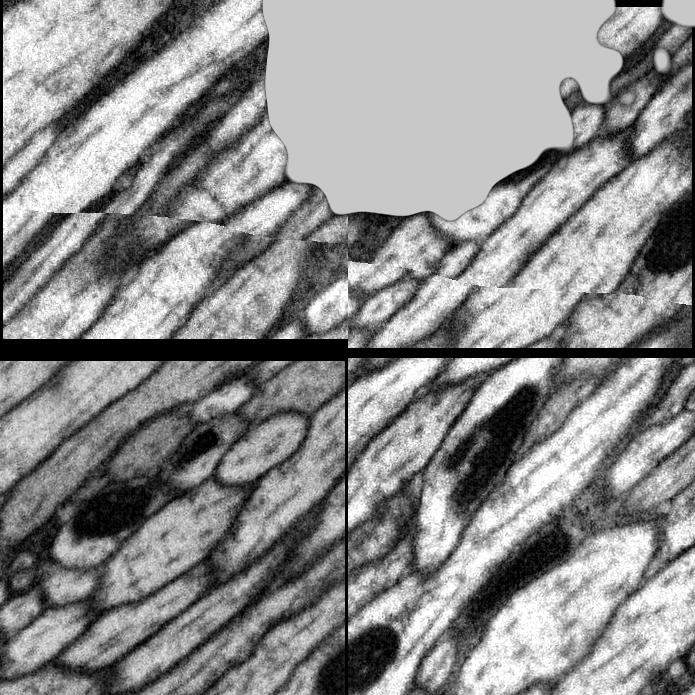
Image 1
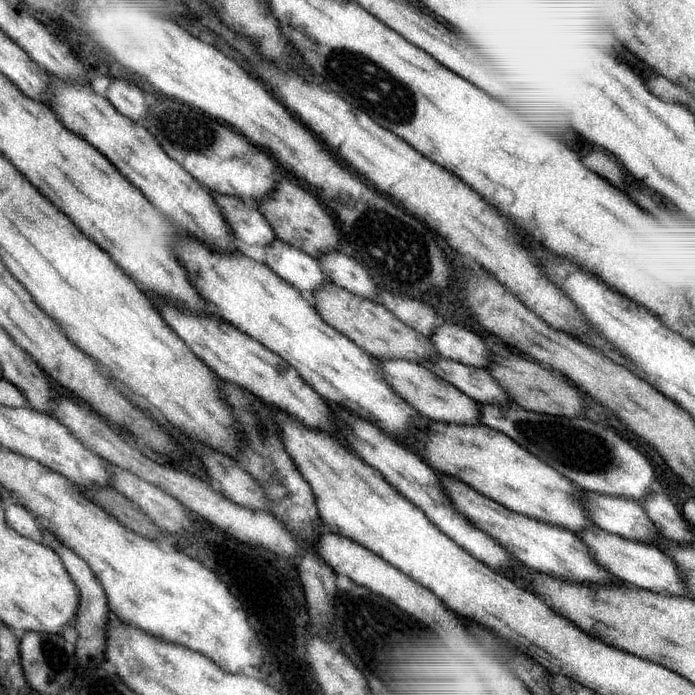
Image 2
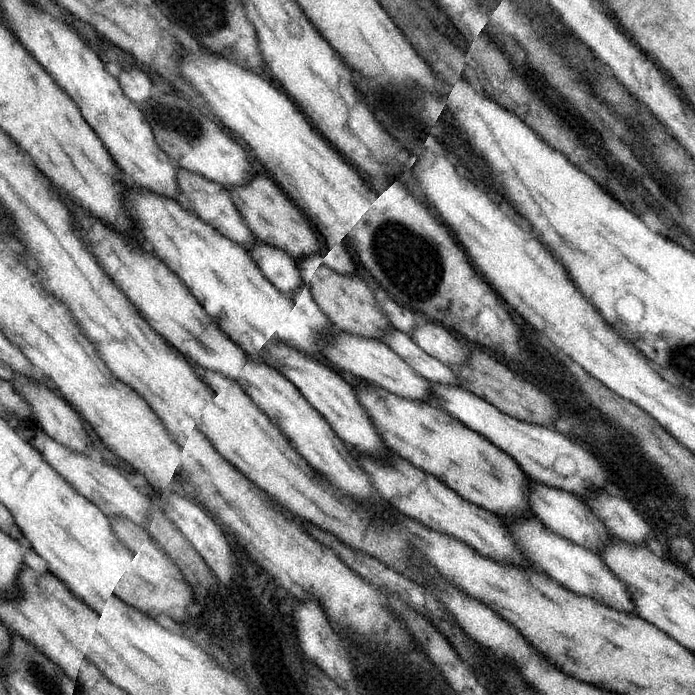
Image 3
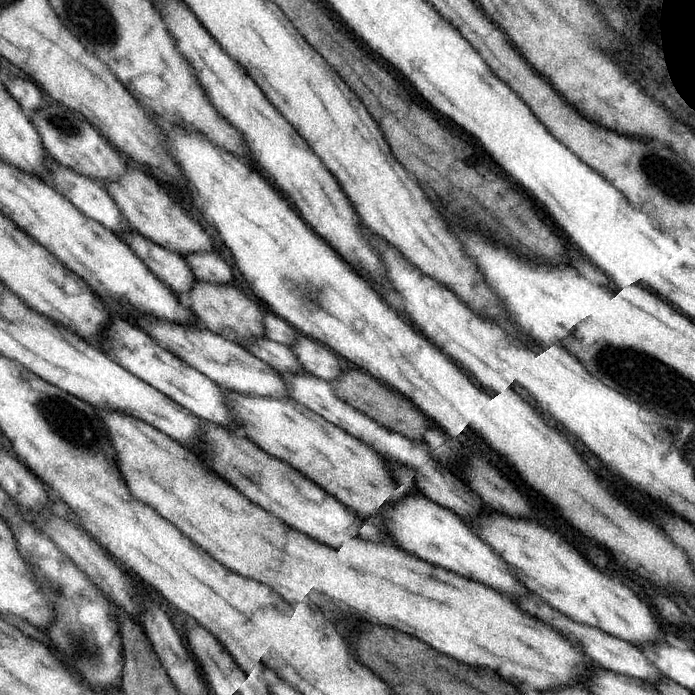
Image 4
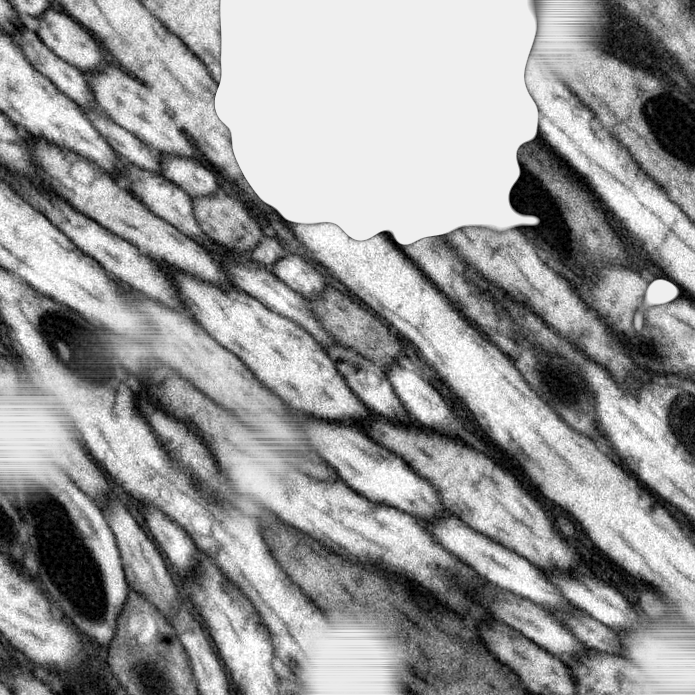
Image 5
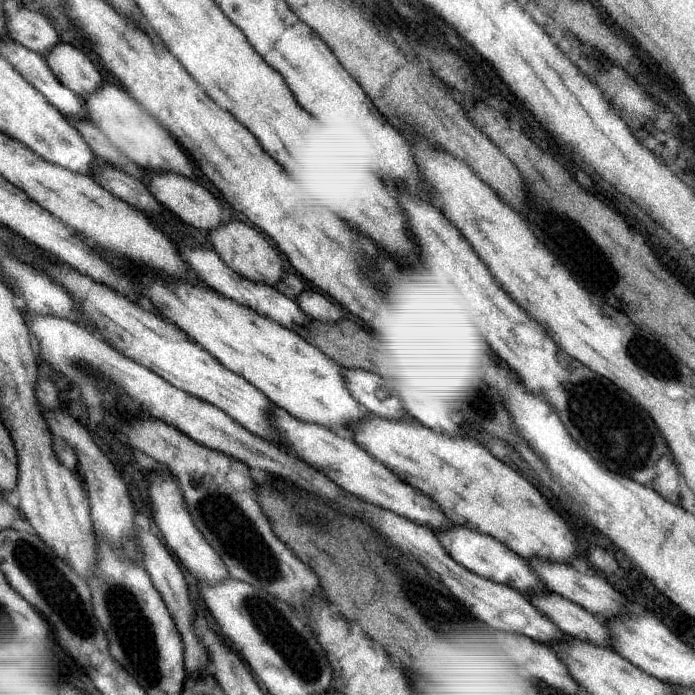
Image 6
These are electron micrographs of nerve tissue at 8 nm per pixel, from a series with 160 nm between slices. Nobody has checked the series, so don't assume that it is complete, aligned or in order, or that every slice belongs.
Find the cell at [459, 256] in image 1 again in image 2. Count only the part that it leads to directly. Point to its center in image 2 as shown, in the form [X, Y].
[248, 223]

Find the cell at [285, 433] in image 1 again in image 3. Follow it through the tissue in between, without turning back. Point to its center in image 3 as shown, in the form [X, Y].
[368, 360]

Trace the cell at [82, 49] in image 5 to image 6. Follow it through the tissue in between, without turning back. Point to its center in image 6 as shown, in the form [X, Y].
[74, 70]

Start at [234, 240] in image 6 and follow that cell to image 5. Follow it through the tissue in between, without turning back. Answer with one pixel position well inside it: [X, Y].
[224, 219]

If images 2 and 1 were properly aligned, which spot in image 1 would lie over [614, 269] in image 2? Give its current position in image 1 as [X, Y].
[104, 293]

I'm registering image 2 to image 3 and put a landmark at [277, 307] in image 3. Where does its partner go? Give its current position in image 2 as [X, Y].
[275, 289]

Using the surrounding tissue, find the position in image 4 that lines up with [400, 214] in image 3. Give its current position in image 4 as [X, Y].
[299, 246]

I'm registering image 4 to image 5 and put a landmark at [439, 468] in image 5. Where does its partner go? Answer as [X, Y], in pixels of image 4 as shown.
[457, 511]

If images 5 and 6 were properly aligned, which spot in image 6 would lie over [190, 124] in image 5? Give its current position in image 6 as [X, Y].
[223, 172]

